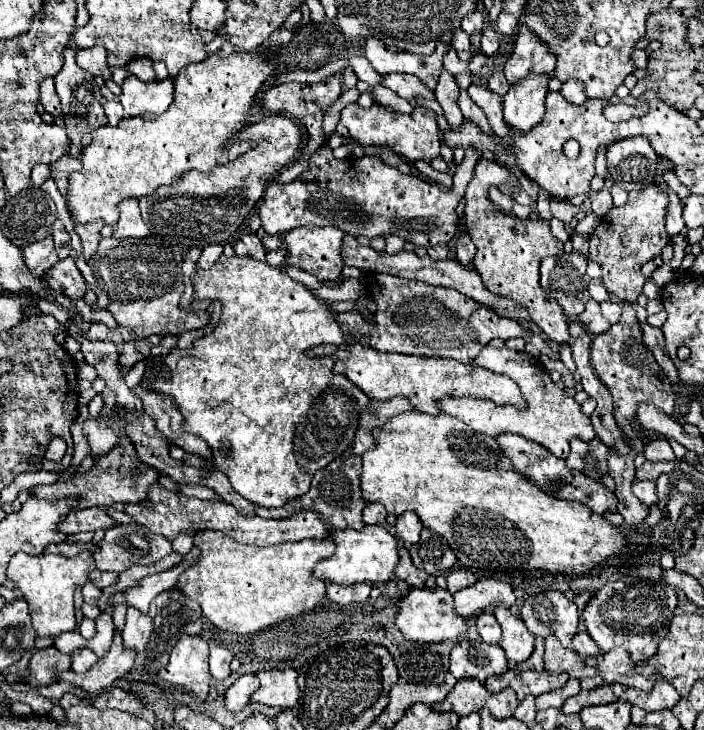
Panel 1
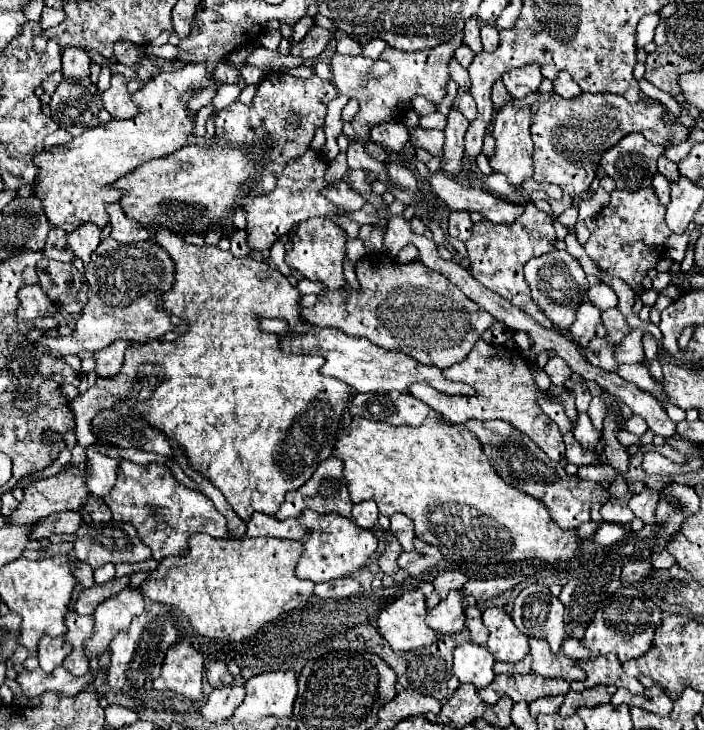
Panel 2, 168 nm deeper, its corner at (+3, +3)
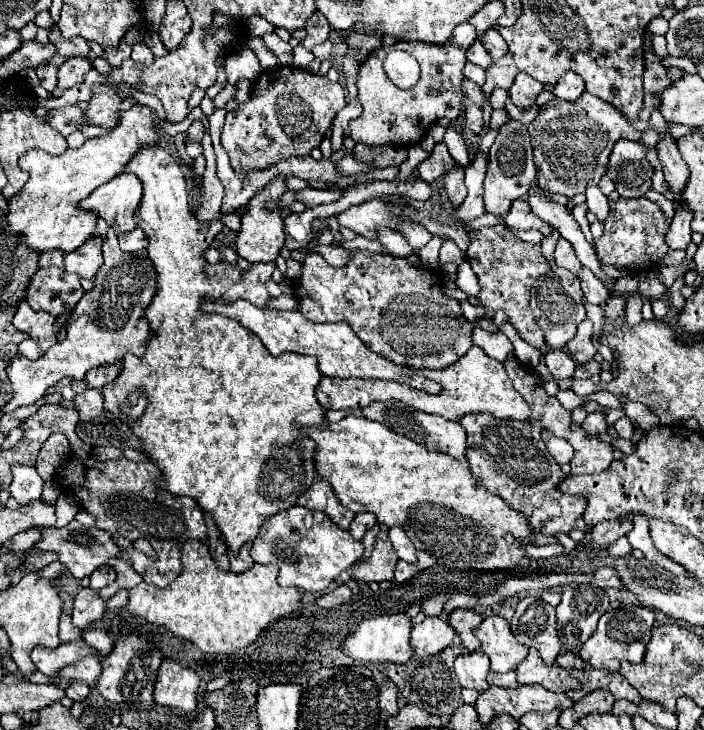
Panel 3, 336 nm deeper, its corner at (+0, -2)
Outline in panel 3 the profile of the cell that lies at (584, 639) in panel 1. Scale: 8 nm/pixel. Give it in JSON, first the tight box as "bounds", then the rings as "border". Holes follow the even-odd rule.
{"bounds":[556,652,584,670],"border":[[[566,652],[566,654],[560,654],[556,658],[556,662],[560,668],[566,668],[566,670],[572,670],[572,668],[584,668],[584,660],[578,656],[578,654],[572,654],[572,652]]]}

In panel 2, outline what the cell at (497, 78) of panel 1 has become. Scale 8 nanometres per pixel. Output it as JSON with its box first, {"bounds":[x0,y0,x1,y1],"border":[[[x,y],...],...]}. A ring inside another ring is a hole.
{"bounds":[491,79,509,107],"border":[[[501,79],[493,85],[493,93],[491,93],[491,99],[493,99],[493,105],[501,107],[507,99],[509,99],[509,91],[505,89],[505,85],[501,83]]]}

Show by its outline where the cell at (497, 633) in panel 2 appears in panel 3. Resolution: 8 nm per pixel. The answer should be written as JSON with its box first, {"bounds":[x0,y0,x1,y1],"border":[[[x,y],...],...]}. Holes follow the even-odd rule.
{"bounds":[474,616,528,674],"border":[[[500,616],[486,618],[474,634],[482,642],[480,650],[490,658],[490,668],[498,674],[514,670],[514,664],[528,656],[528,648],[516,642],[510,624]]]}

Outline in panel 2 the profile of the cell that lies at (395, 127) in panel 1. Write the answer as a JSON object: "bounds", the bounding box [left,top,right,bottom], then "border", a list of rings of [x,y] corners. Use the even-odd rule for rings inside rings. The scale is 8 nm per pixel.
{"bounds":[409,127,443,157],"border":[[[409,127],[409,141],[415,145],[415,149],[425,149],[433,157],[443,155],[443,131],[439,129],[423,129],[423,127]]]}

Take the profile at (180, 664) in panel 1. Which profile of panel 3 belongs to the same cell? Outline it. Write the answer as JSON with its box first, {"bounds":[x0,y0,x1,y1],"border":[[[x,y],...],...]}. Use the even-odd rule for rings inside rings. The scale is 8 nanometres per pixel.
{"bounds":[154,660,200,714],"border":[[[162,660],[154,684],[154,702],[194,714],[198,708],[198,686],[200,678],[196,672],[182,668],[174,660]]]}

